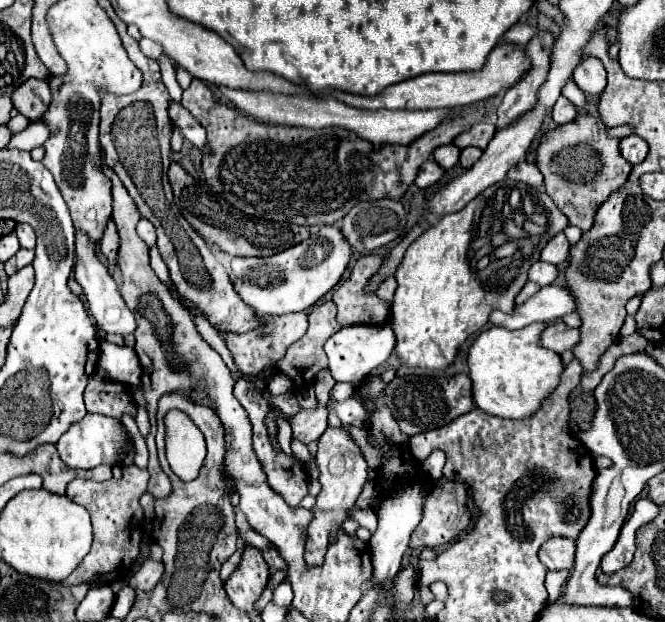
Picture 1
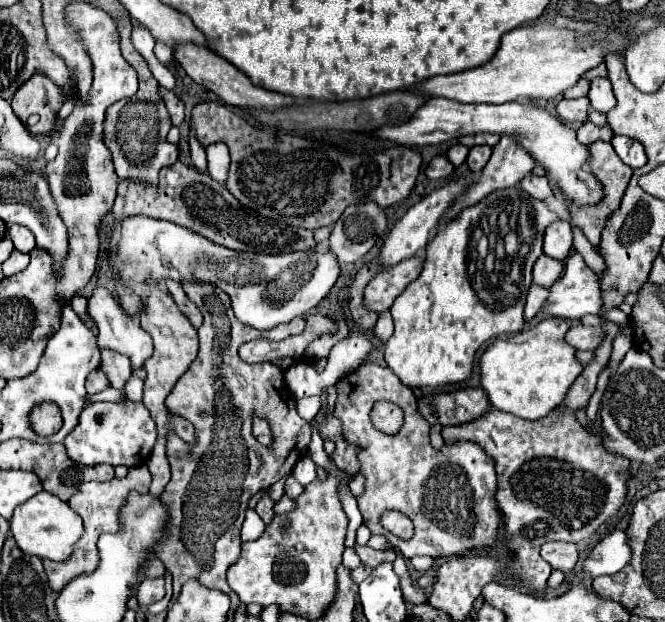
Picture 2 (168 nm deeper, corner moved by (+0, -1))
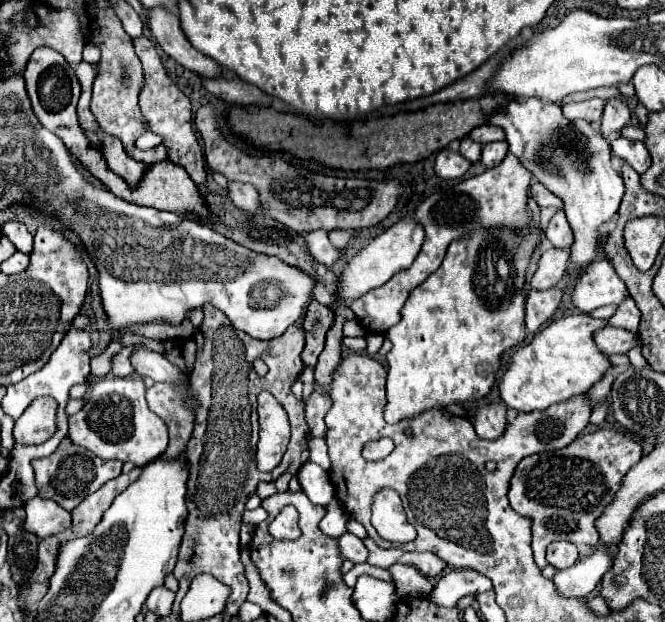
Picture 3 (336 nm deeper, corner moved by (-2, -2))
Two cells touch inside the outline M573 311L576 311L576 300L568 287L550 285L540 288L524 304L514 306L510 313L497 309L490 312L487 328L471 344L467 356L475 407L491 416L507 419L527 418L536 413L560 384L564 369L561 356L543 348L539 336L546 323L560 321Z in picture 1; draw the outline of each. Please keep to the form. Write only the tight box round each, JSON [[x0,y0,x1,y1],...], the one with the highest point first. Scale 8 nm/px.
[[488,285,576,330],[467,323,564,419]]

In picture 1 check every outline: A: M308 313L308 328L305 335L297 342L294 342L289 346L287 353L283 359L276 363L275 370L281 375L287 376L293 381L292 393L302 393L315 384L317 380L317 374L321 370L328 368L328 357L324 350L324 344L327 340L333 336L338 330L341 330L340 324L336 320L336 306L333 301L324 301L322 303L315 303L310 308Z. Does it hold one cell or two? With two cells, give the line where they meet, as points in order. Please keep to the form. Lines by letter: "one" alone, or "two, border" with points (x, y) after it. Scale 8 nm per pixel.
A: one

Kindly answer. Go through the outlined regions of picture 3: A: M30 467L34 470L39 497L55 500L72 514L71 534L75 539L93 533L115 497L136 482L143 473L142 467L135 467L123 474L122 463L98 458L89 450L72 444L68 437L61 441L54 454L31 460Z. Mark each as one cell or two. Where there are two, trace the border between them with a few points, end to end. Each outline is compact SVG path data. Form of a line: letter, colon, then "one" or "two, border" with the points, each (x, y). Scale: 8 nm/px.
A: two, border (122, 473), (89, 493), (70, 511)

